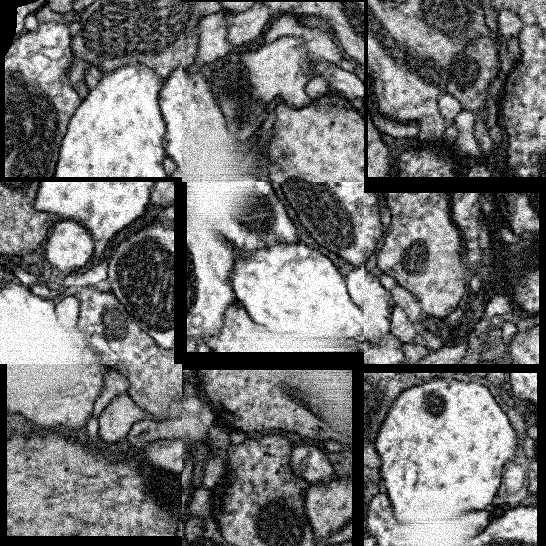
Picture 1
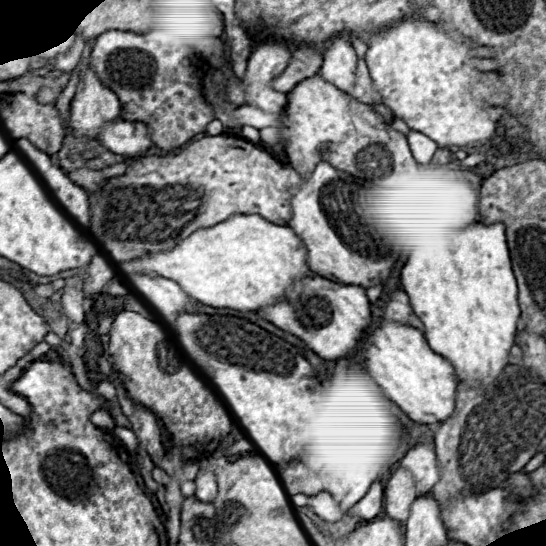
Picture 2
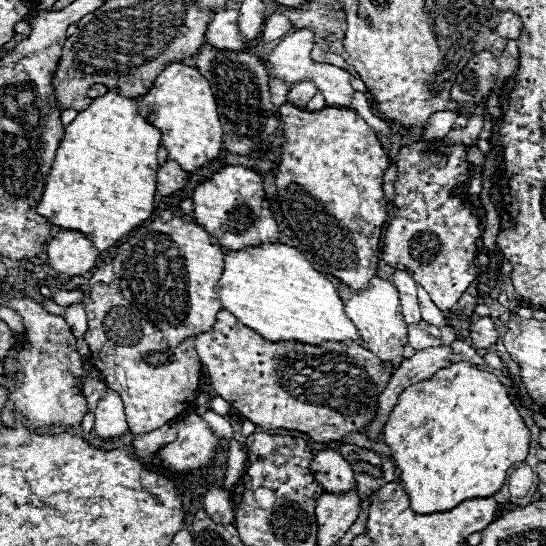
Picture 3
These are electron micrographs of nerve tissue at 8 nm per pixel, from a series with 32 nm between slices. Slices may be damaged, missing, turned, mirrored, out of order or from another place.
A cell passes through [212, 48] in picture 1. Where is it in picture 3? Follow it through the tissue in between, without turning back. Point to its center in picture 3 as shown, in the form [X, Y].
[223, 32]

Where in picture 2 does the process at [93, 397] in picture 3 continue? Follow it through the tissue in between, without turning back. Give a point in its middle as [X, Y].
[363, 91]

